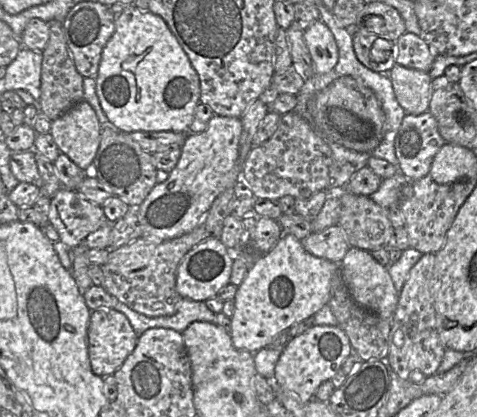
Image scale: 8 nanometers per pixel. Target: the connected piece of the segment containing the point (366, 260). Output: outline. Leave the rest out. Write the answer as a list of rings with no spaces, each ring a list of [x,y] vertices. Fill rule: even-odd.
[[[351,247],[341,261],[340,269],[350,296],[359,306],[383,319],[393,319],[399,301],[399,292],[386,267],[379,264],[369,251]]]

